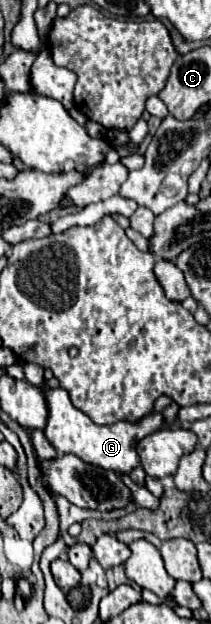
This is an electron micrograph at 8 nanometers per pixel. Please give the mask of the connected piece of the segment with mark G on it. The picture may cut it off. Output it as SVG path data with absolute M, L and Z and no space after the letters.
M24 364L24 374L26 374L26 380L30 384L38 386L46 394L50 414L48 414L48 424L44 428L44 434L46 434L48 442L56 448L58 454L74 454L74 456L82 458L86 464L100 466L104 470L114 470L116 474L130 474L140 464L140 458L138 458L138 452L136 452L138 442L144 436L152 434L154 430L164 426L164 418L158 412L152 414L152 416L146 416L144 420L140 420L136 424L116 422L116 424L110 424L110 426L96 426L96 424L92 424L92 420L88 420L88 416L84 416L84 412L74 408L68 392L64 392L62 388L48 390L48 388L42 386L44 368L40 368L38 364Z

